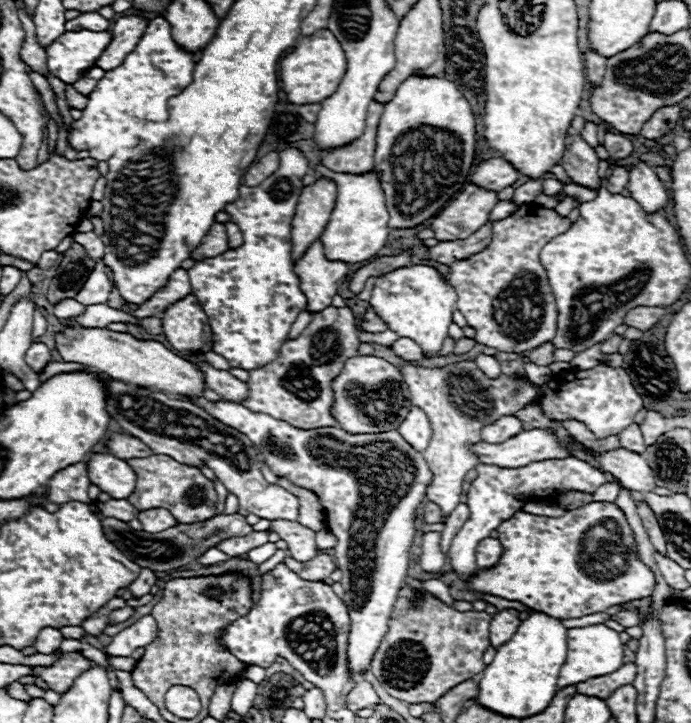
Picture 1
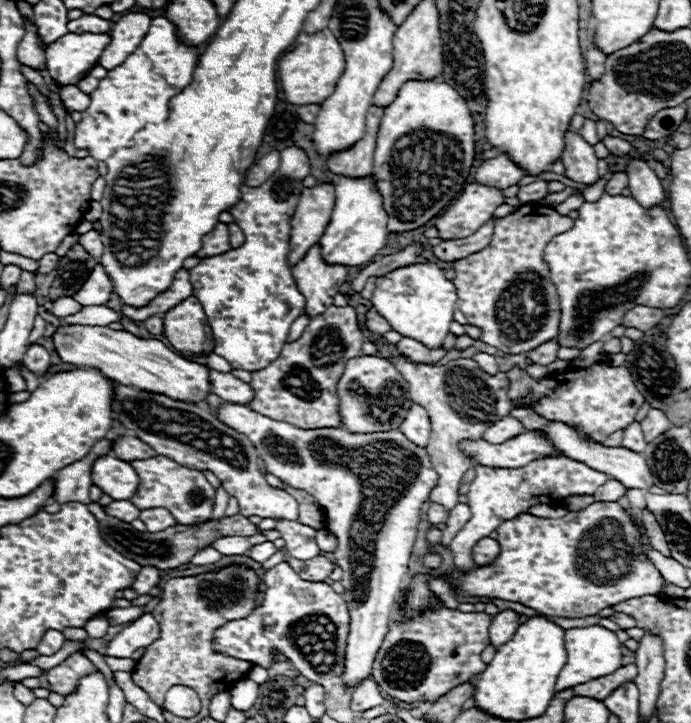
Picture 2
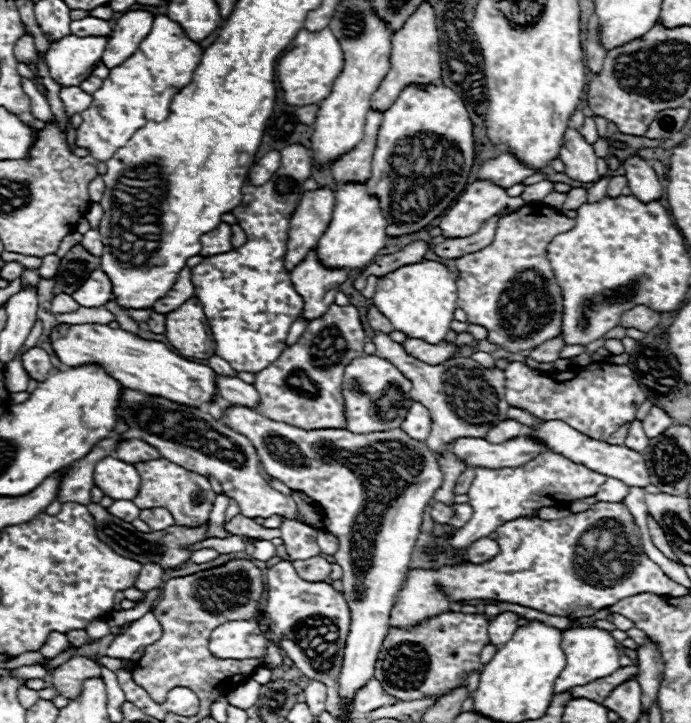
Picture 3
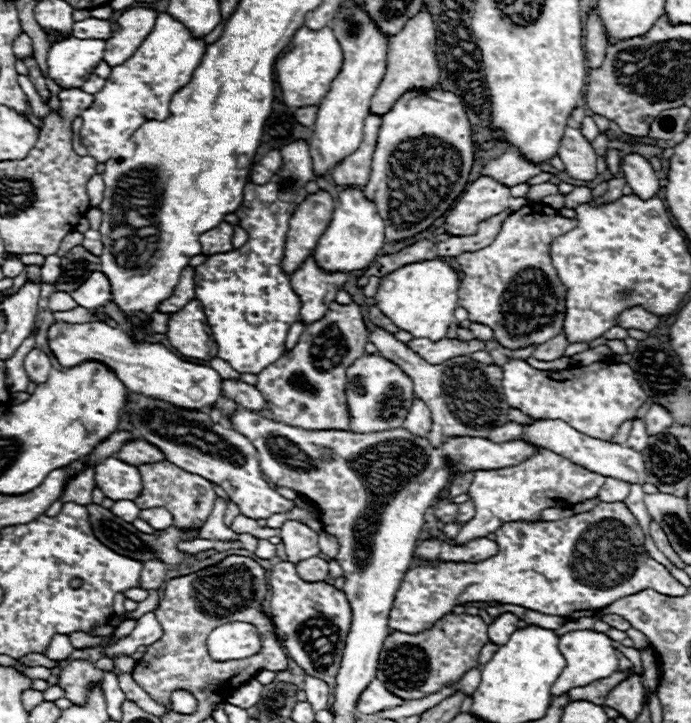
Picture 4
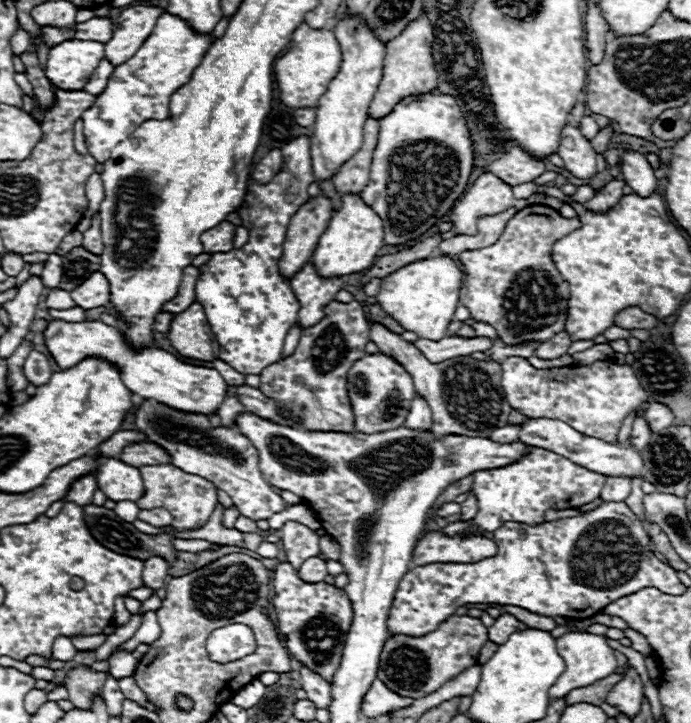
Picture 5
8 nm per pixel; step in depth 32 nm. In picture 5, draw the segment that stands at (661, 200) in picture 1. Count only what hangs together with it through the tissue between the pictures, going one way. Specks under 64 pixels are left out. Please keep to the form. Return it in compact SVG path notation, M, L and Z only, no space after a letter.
M626 150L620 156L620 170L624 176L624 182L638 194L638 196L650 196L658 188L658 178L654 176L652 166L648 164L646 156L634 150Z

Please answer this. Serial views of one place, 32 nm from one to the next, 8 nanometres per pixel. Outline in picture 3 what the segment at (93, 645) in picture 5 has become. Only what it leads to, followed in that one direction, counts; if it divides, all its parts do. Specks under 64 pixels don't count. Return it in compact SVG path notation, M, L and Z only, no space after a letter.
M72 630L72 632L66 632L66 636L68 636L70 644L76 646L76 648L80 648L80 646L92 642L92 638L88 638L88 634L86 634L84 630Z

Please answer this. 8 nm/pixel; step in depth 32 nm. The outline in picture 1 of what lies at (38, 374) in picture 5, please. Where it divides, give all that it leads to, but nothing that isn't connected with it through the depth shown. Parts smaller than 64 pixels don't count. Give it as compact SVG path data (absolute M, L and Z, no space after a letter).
M34 342L34 344L28 348L24 360L26 360L26 364L28 364L36 374L40 374L40 372L46 368L46 364L50 362L50 350L48 350L46 344Z

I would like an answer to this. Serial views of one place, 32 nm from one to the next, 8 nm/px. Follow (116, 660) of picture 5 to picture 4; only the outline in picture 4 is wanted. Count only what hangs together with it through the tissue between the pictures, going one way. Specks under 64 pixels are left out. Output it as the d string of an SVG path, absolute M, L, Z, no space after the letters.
M114 656L114 674L132 674L136 668L136 660L130 656Z

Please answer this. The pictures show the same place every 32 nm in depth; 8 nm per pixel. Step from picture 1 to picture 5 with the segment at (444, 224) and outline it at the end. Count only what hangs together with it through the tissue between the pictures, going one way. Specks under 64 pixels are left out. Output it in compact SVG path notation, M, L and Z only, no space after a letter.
M482 174L468 186L462 198L454 204L450 220L454 222L454 230L470 236L476 230L478 216L498 214L510 207L521 210L526 205L526 201L517 201L514 198L510 184L502 182L494 174Z

